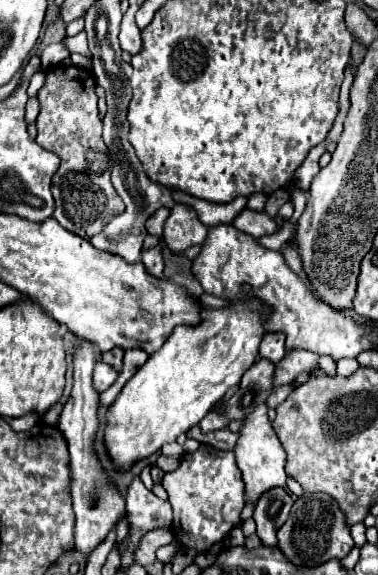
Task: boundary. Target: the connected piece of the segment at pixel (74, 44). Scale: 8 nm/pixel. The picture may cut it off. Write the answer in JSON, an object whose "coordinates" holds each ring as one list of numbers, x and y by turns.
{"coordinates":[[84,31,78,33,76,37,66,37,62,43,64,43,64,47,66,47,70,53,80,53,80,55,92,59,92,53,90,53,90,49,88,49,88,41,86,41,86,33,84,33]]}

